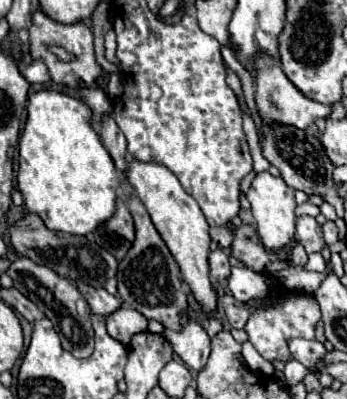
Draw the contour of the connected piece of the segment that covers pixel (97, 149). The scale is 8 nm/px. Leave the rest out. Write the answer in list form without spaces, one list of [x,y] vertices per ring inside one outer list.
[[[42,89],[28,99],[28,119],[20,137],[18,149],[18,189],[24,197],[24,205],[30,213],[48,217],[48,229],[68,235],[92,233],[100,223],[108,221],[116,207],[116,189],[120,187],[120,171],[116,169],[110,153],[104,149],[100,135],[94,129],[90,107],[72,95]]]

